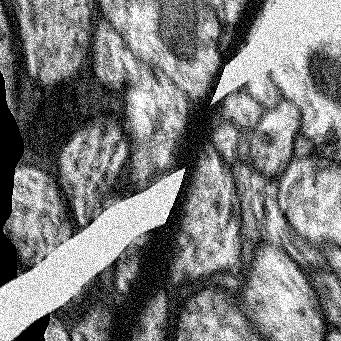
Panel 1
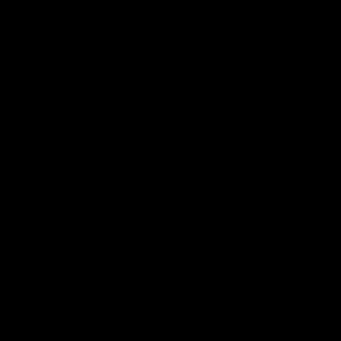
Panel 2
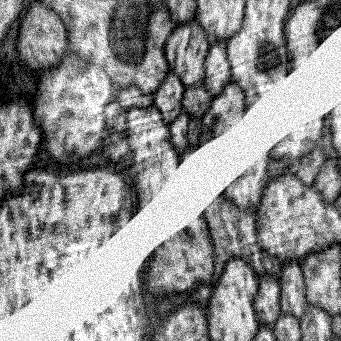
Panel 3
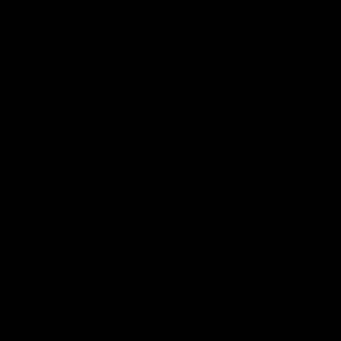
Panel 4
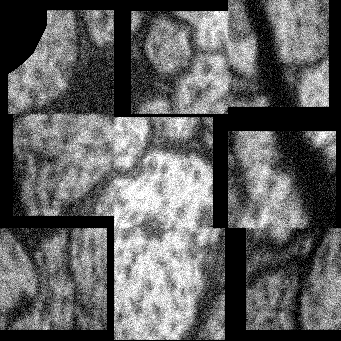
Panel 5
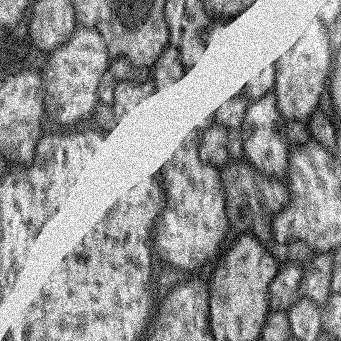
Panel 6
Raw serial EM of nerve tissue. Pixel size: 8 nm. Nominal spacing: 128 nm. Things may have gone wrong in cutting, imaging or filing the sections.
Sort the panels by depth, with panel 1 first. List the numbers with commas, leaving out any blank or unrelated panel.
1, 3, 6, 5

